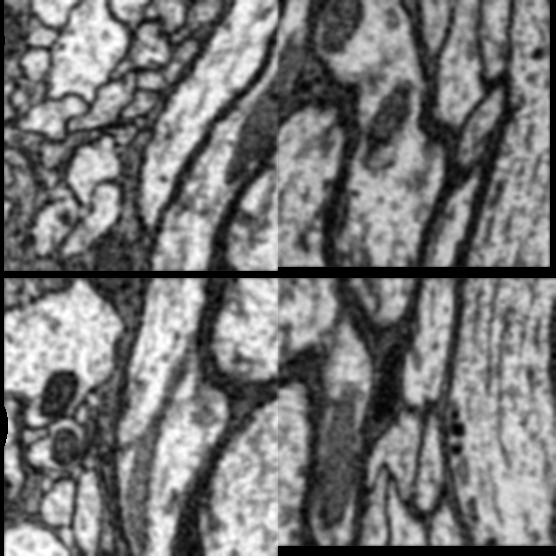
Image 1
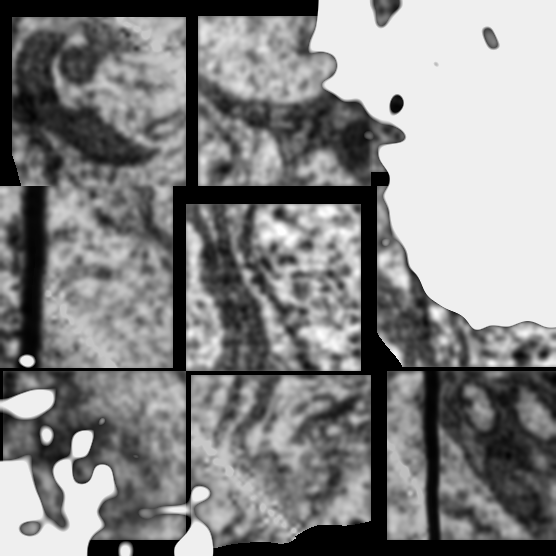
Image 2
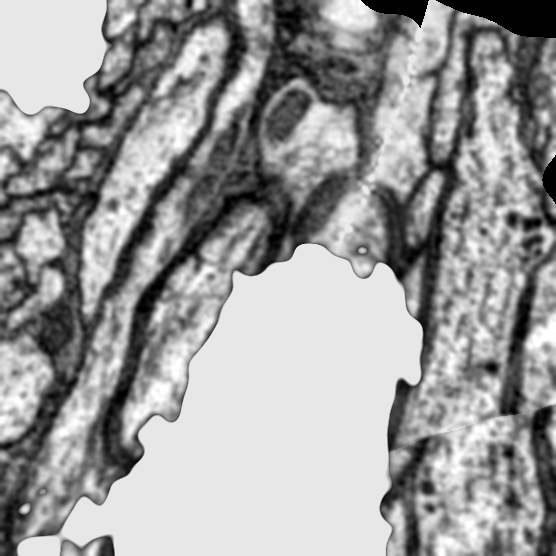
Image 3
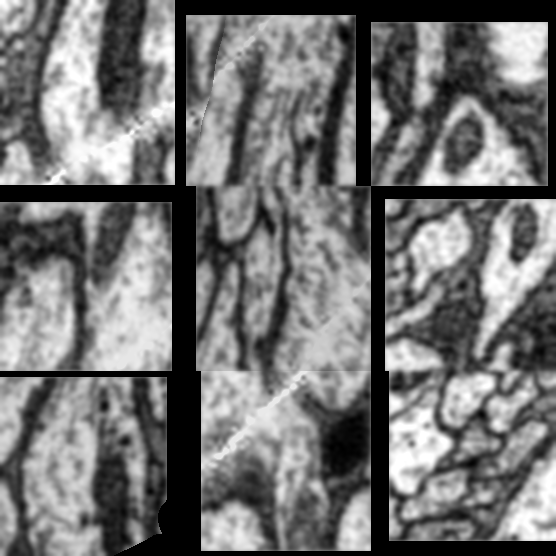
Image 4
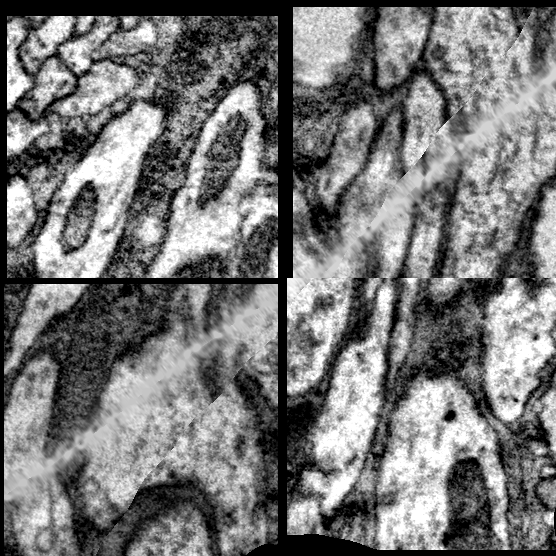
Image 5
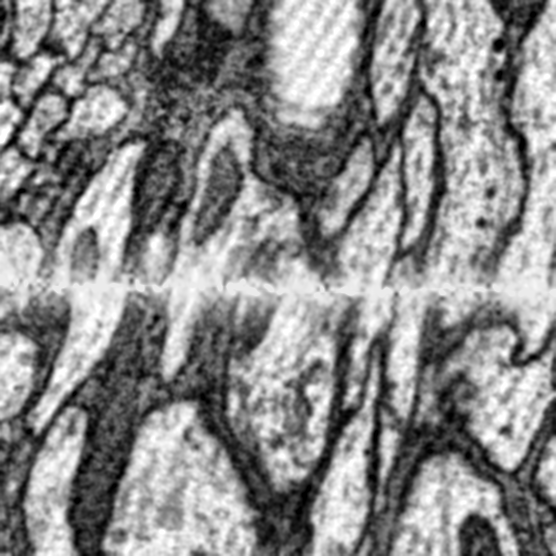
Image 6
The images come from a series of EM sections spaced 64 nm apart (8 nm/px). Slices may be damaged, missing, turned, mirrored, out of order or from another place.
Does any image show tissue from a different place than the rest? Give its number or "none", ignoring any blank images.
2

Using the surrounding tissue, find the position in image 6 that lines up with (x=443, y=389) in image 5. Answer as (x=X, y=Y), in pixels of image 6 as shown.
(x=447, y=443)

